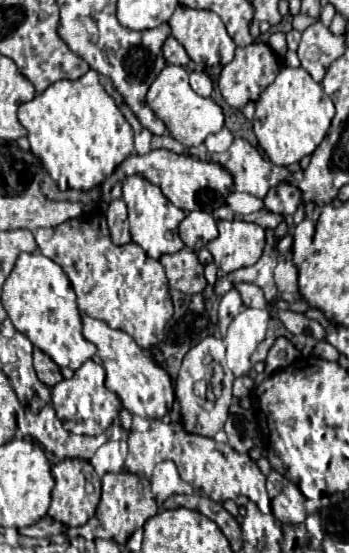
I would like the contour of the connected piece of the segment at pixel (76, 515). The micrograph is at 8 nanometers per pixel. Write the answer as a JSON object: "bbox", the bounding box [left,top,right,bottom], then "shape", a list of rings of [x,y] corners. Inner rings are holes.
{"bbox":[49,458,101,526],"shape":[[[65,458],[57,462],[53,468],[53,478],[55,478],[55,488],[51,492],[51,506],[49,506],[49,516],[53,520],[63,522],[65,526],[83,526],[93,514],[101,498],[101,478],[89,464],[89,460],[83,458]]]}

